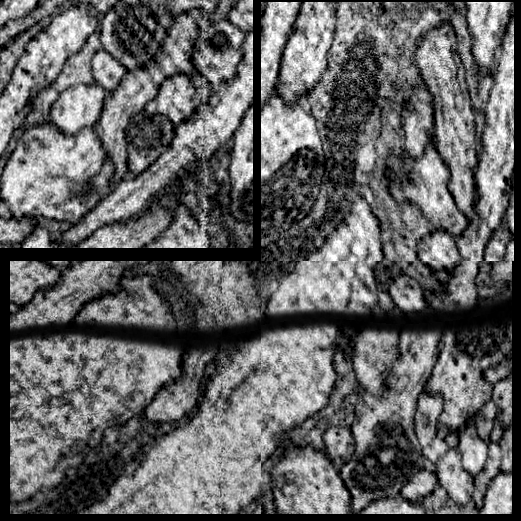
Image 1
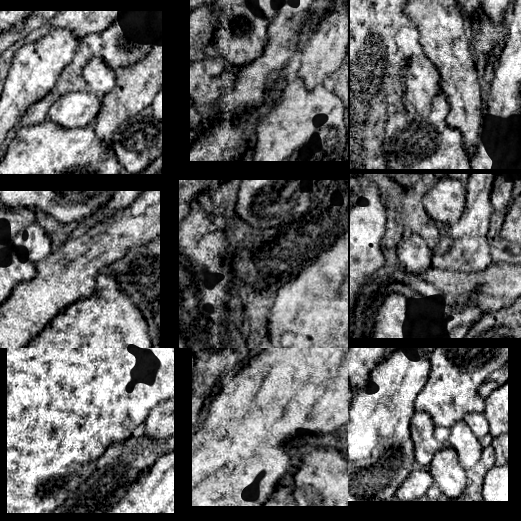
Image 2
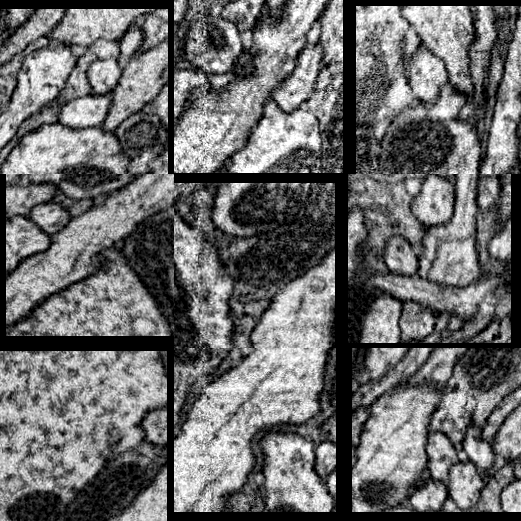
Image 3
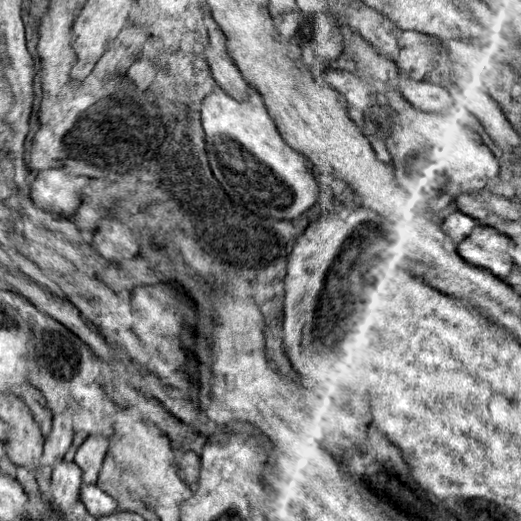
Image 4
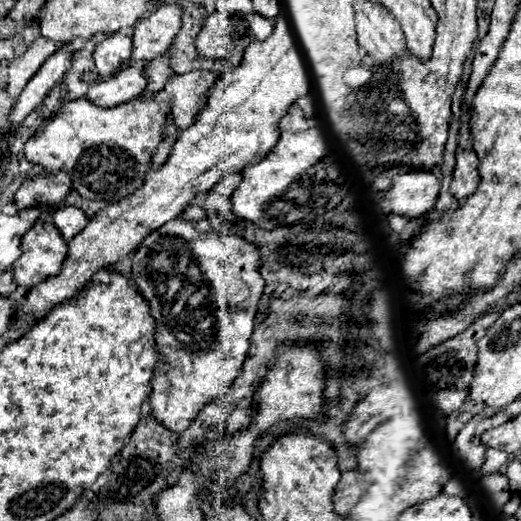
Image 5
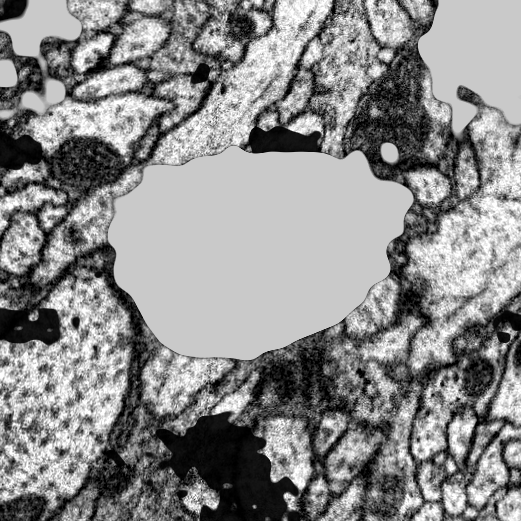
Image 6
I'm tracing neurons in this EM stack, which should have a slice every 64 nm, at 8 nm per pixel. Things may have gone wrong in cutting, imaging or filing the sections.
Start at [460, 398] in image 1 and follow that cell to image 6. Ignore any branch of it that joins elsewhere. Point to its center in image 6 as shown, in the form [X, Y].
[475, 382]

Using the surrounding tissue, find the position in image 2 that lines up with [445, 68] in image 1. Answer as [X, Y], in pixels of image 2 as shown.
[454, 52]

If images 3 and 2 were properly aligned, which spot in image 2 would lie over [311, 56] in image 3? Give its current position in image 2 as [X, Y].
[335, 34]

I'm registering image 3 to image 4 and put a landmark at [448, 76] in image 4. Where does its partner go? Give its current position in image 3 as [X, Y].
[66, 89]

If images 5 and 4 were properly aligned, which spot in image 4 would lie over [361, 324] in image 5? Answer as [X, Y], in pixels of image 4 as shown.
[204, 335]

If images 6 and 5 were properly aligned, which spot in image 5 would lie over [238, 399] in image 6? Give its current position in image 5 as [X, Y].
[252, 404]

